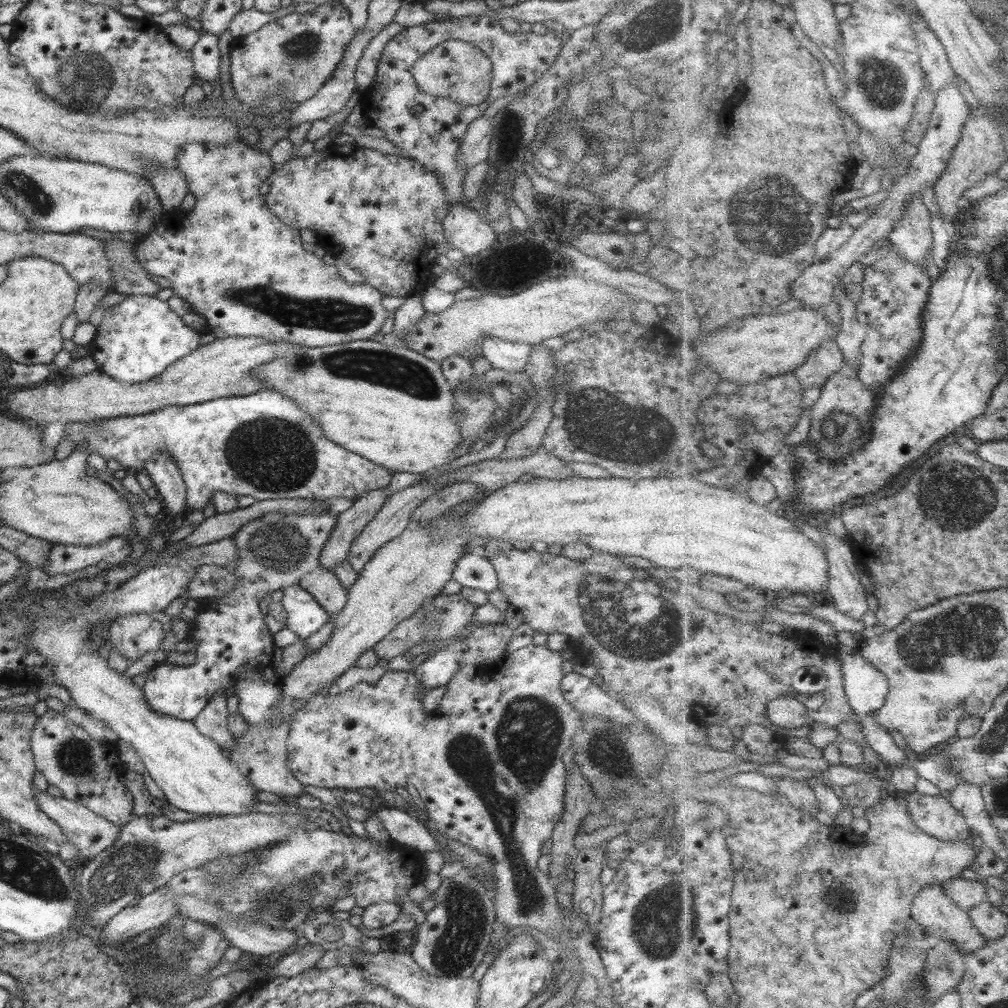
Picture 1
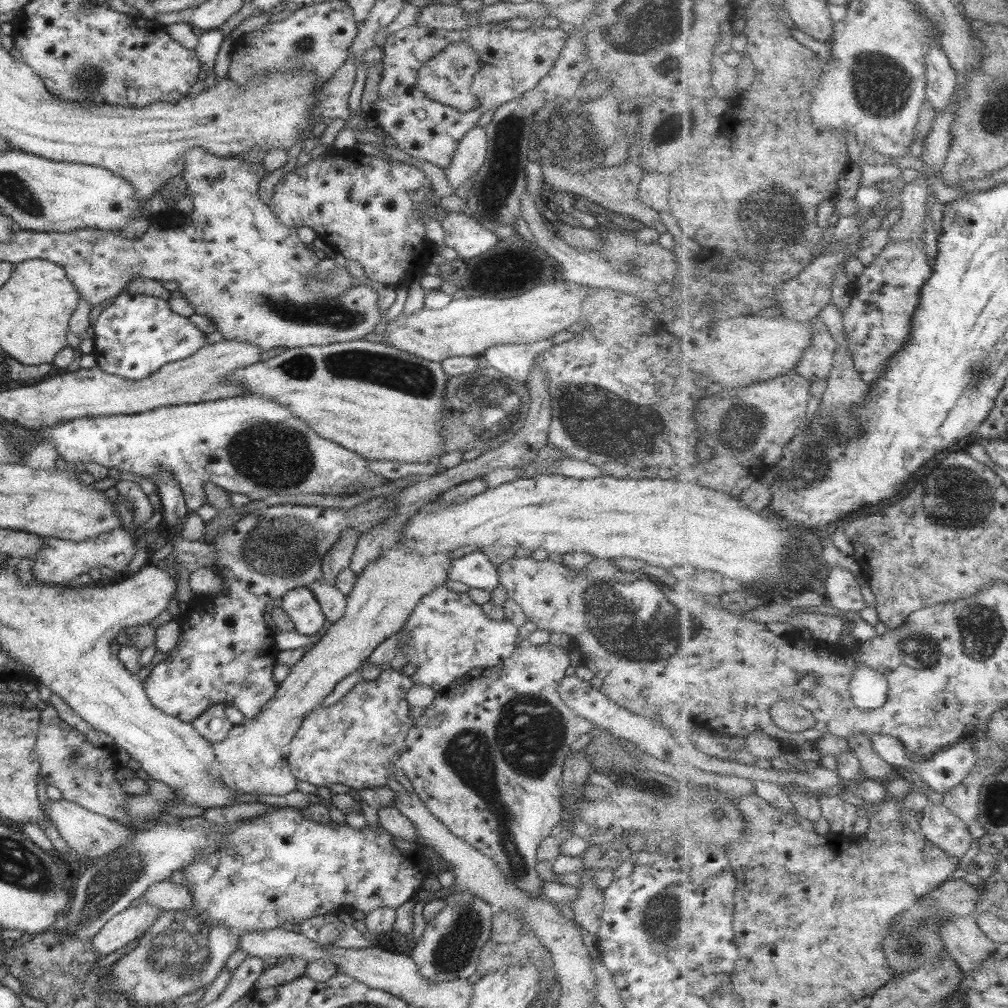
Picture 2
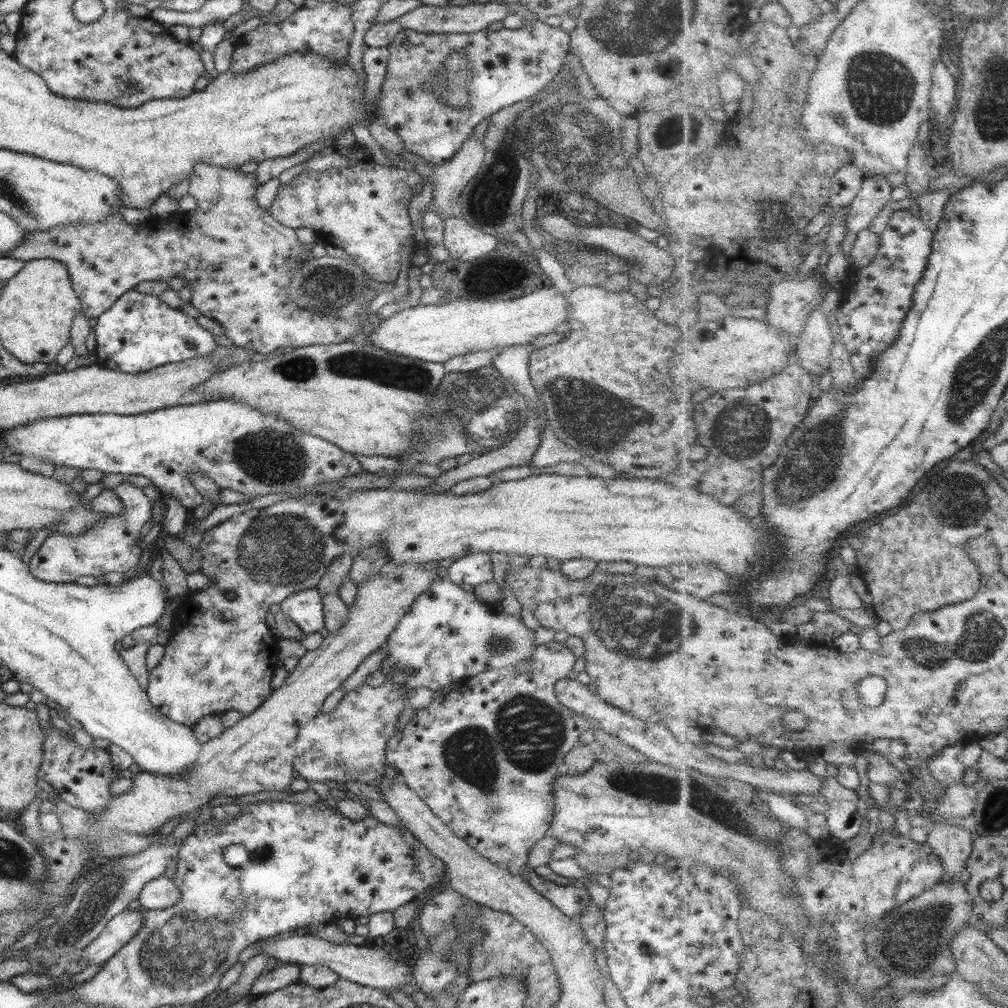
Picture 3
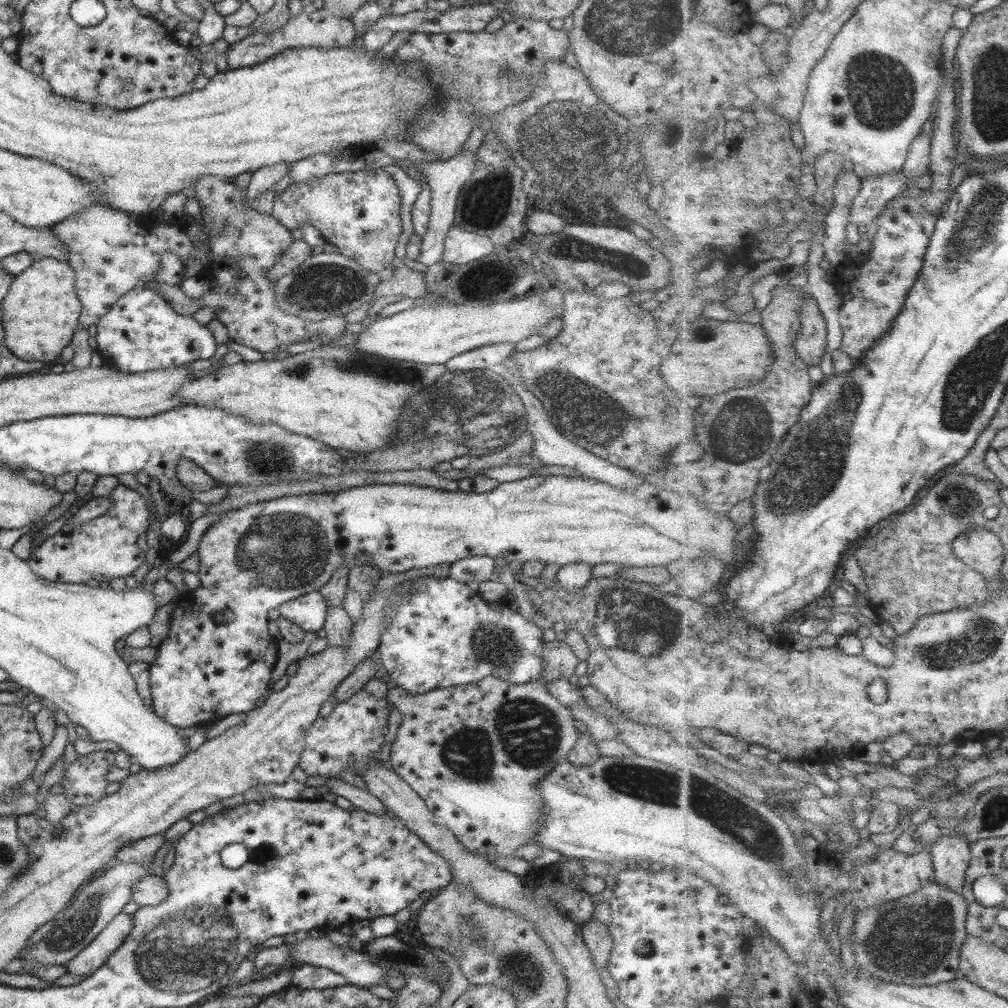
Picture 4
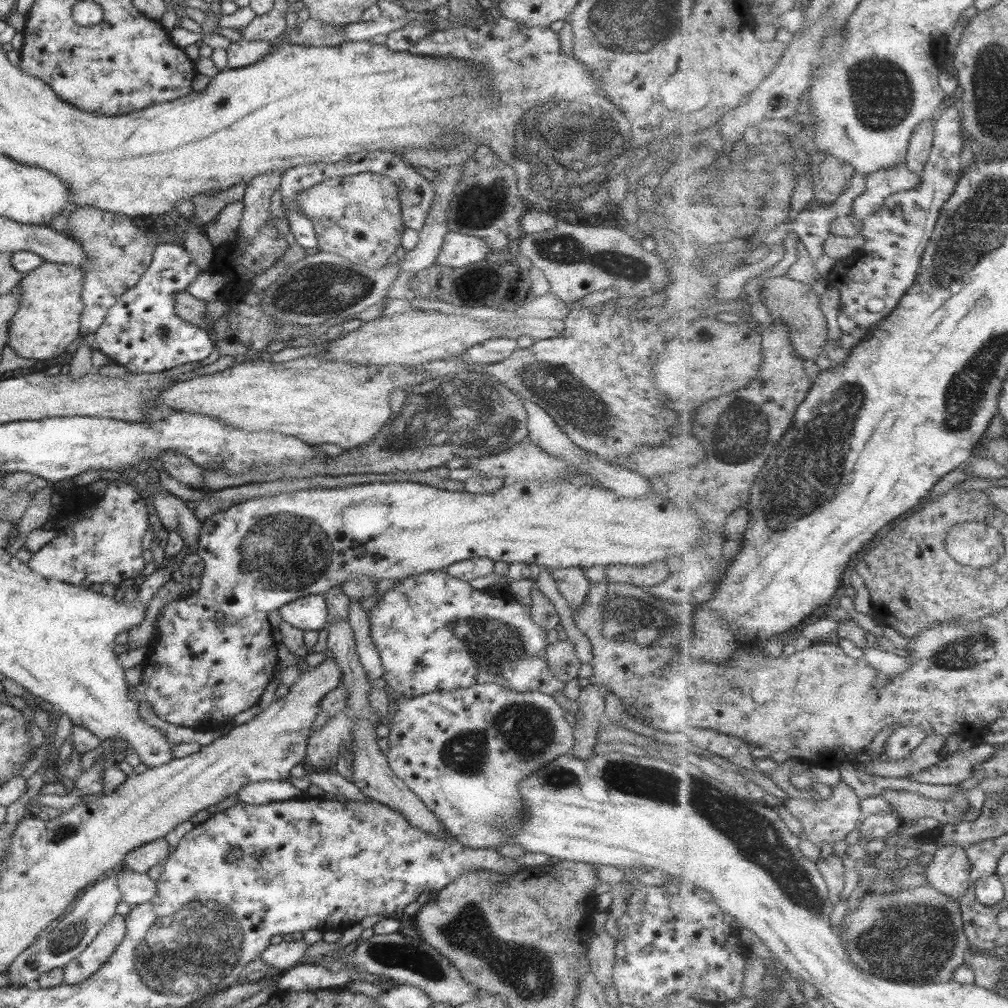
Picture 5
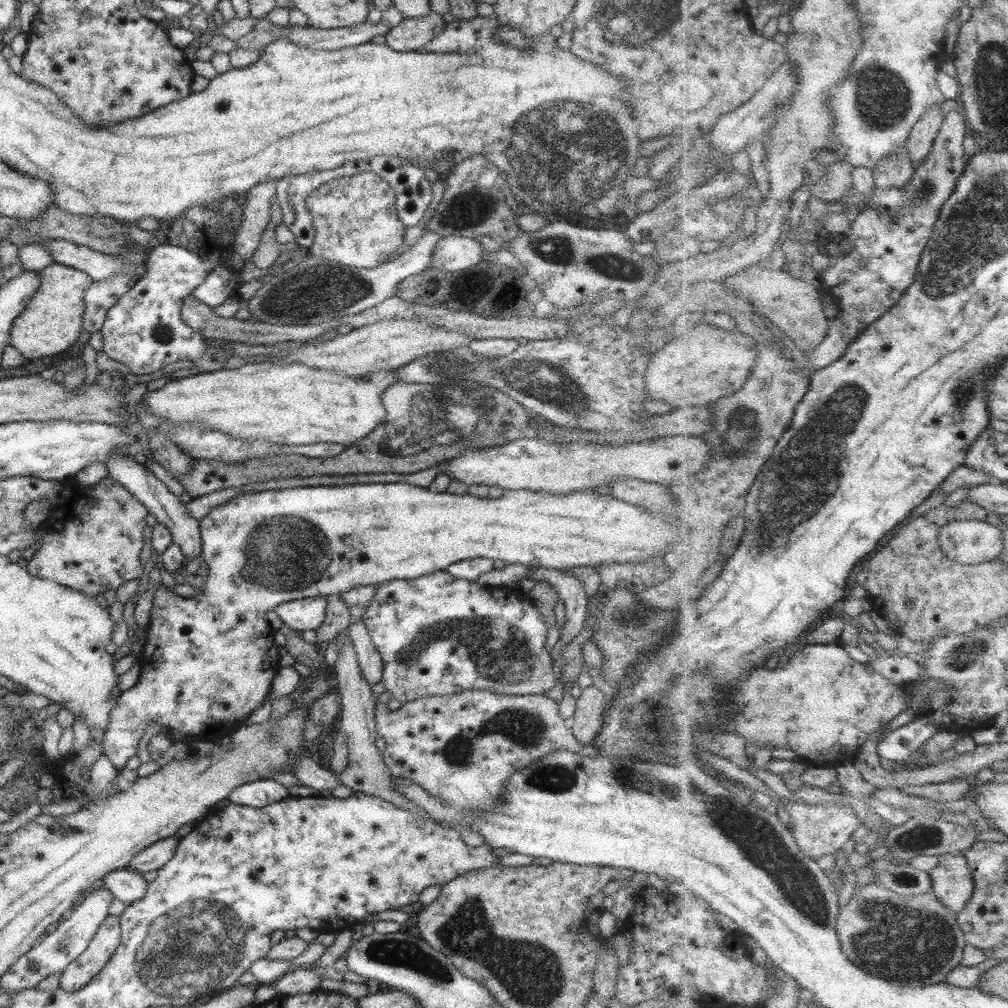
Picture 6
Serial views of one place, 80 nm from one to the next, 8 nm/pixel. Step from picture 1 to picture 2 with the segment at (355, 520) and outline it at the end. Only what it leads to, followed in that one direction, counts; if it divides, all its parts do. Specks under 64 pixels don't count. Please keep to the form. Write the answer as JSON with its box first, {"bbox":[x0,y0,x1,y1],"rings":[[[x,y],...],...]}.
{"bbox":[321,528,357,586],"rings":[[[353,528],[345,529],[339,540],[327,551],[321,561],[321,572],[324,581],[334,586],[338,573],[344,568],[348,568],[350,556],[353,554],[357,535]]]}

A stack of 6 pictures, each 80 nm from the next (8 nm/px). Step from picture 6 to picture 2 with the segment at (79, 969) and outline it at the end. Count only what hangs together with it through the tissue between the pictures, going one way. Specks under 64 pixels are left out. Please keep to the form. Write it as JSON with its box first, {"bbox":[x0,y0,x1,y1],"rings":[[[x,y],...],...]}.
{"bbox":[90,898,161,958],"rings":[[[140,898],[138,906],[119,911],[90,939],[92,951],[98,958],[103,958],[123,948],[128,942],[135,942],[161,912],[161,909],[147,905]]]}

